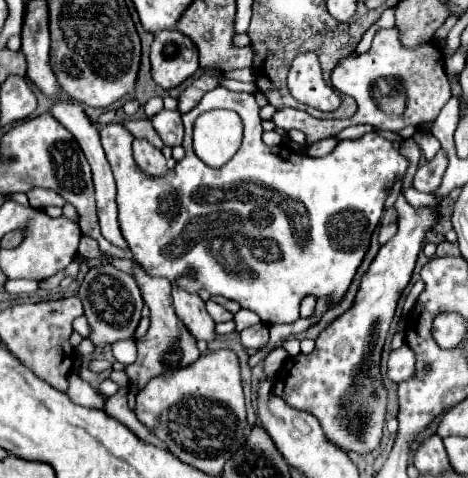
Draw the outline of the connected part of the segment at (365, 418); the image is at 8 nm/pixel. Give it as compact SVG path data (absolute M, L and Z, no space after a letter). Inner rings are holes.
M399 194L395 210L399 214L399 230L379 250L369 270L363 274L353 306L317 336L311 354L287 358L289 362L283 364L273 380L275 396L283 398L291 408L313 414L327 440L357 454L375 452L381 444L387 414L387 388L379 372L383 344L391 328L397 300L411 280L425 232L439 220L437 210L417 210L403 194Z

